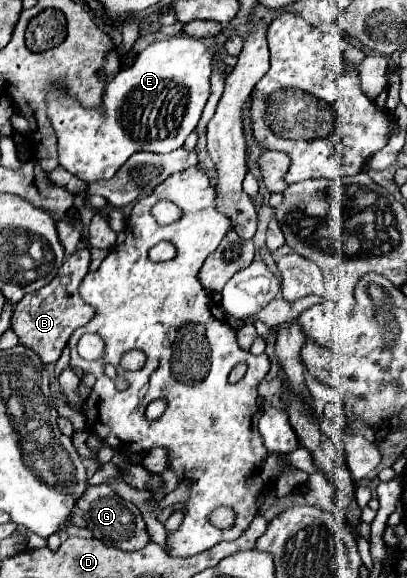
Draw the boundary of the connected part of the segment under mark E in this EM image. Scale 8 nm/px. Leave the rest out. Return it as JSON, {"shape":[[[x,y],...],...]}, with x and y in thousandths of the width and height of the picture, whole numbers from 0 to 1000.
{"shape":[[[442,59],[369,76],[334,97],[319,118],[295,121],[275,138],[265,138],[251,170],[256,187],[246,194],[201,187],[182,170],[162,166],[157,159],[143,166],[143,156],[133,149],[118,163],[118,201],[143,235],[147,287],[157,287],[172,301],[192,304],[197,311],[221,315],[246,308],[275,308],[280,298],[339,260],[423,263],[432,256],[447,256],[462,232],[477,228],[501,190],[501,180],[516,166],[516,128],[521,90],[501,80],[491,66]]]}

